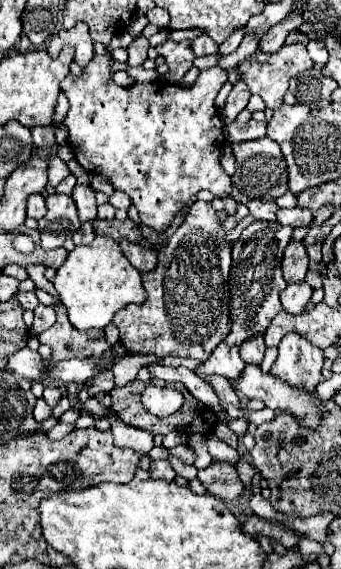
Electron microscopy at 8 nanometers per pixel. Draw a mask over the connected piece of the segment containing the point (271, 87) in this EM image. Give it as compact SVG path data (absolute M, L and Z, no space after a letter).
M303 44L283 45L269 60L259 64L255 58L247 58L239 70L243 82L251 94L259 94L267 108L277 110L283 104L283 96L289 88L289 78L313 66Z

